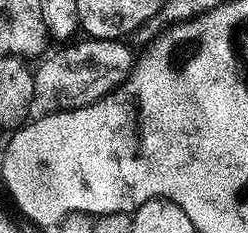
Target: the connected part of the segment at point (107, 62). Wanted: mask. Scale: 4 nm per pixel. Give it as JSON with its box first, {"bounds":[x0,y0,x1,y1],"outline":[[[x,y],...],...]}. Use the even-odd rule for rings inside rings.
{"bounds":[32,37,134,115],"outline":[[[87,37],[81,40],[81,43],[73,42],[71,45],[61,46],[64,47],[61,51],[53,50],[45,54],[35,64],[32,73],[32,105],[40,115],[73,111],[75,107],[90,105],[119,86],[131,70],[134,51],[127,47],[127,42]],[[72,45],[73,47],[68,47]]]}

